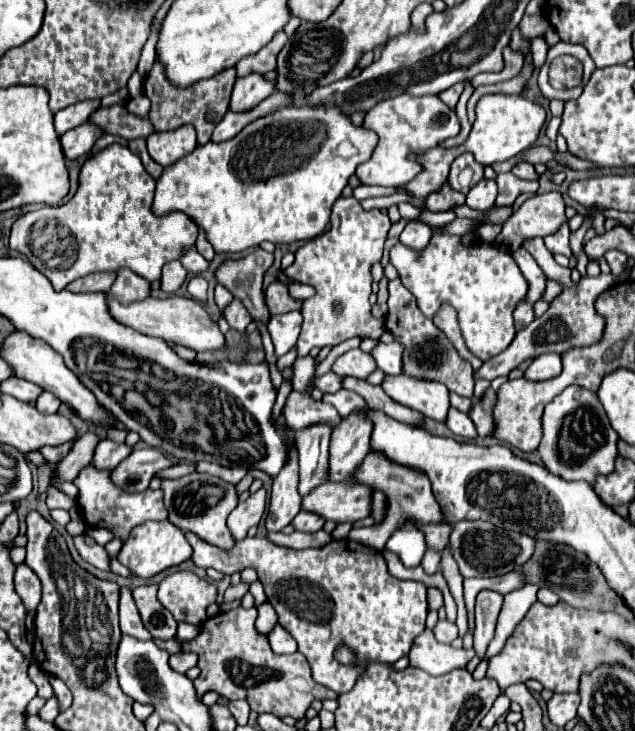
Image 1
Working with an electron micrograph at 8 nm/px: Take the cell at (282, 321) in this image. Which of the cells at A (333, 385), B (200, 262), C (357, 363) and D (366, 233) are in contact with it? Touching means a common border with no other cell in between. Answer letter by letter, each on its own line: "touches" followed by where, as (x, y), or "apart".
A: apart
B: apart
C: apart
D: touches (300, 328)

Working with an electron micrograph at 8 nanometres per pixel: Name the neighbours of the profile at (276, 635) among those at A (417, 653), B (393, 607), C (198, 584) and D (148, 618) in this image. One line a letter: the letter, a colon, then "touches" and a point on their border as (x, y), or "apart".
A: apart
B: touches (289, 633)
C: apart
D: apart

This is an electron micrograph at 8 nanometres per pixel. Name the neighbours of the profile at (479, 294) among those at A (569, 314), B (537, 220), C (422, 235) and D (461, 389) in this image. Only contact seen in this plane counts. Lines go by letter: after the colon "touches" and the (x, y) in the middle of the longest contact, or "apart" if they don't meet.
A: touches (502, 350)
B: touches (501, 248)
C: touches (418, 249)
D: touches (415, 299)

